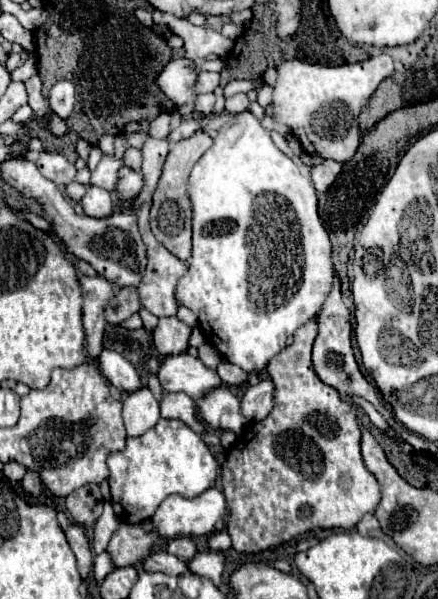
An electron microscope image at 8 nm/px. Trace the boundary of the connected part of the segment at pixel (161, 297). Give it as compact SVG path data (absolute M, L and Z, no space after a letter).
M145 203L141 209L139 209L139 231L141 231L141 237L147 245L147 257L149 257L149 263L147 263L147 271L145 271L145 277L139 285L139 299L141 303L155 315L155 317L175 317L181 303L179 299L175 297L175 289L177 289L177 283L179 279L185 275L187 271L187 265L177 259L173 253L169 253L157 239L155 235L151 233L149 229L149 203Z

